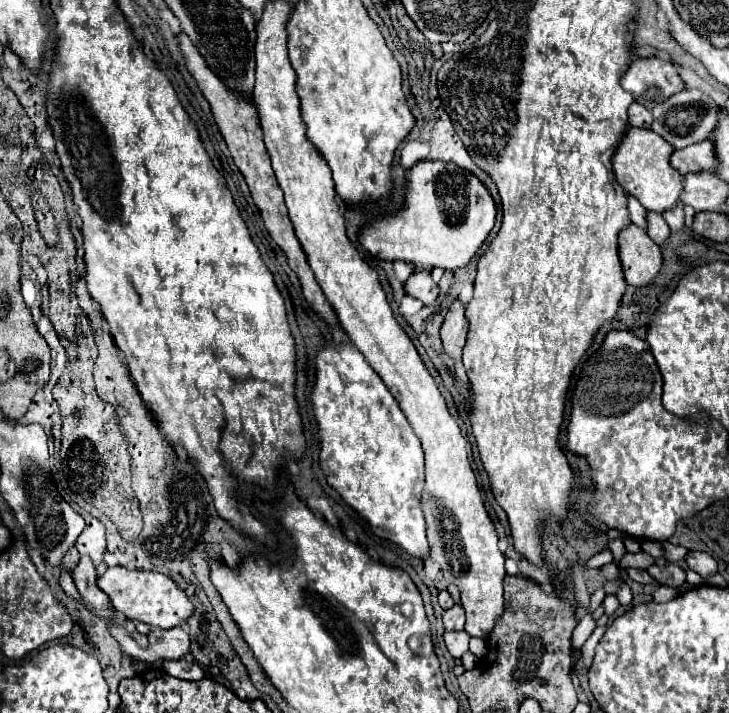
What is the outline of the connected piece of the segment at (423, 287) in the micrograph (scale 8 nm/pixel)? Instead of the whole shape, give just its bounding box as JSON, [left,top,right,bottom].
[404,271,440,305]

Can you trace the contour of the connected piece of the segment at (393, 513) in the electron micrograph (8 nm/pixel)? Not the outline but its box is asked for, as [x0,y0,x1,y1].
[310,341,428,559]

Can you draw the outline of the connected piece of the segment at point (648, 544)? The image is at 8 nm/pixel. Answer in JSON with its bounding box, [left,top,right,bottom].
[641,539,665,559]

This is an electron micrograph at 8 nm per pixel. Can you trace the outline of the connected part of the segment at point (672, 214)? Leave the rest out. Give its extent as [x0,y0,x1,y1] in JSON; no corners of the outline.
[664,203,684,231]

